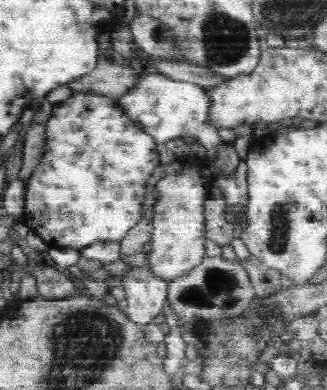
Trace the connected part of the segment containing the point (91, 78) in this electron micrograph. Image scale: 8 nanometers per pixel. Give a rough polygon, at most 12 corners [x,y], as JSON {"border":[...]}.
{"border":[[100,58],[96,68],[67,83],[75,94],[120,98],[148,70]]}

